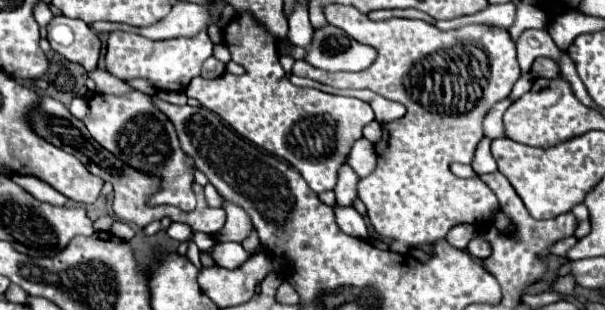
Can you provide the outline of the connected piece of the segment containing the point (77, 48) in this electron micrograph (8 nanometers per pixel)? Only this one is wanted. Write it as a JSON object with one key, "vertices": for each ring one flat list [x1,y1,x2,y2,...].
{"vertices":[[54,16,48,24,48,42,54,52,84,66,88,72,98,64,100,40,82,20]]}

